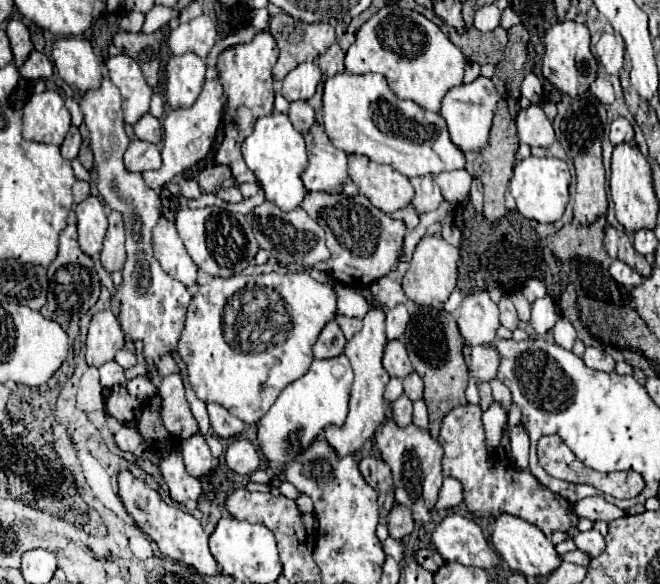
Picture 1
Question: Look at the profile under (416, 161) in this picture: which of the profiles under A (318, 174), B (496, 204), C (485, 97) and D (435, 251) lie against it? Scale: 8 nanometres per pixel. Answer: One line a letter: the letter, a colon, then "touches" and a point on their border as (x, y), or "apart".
A: touches (330, 139)
B: touches (465, 159)
C: touches (448, 133)
D: apart

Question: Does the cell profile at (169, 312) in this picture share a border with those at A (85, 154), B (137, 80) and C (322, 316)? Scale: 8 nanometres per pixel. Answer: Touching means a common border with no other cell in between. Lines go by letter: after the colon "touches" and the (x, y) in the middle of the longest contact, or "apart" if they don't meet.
A: touches (89, 146)
B: touches (120, 96)
C: touches (183, 320)

